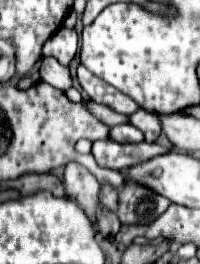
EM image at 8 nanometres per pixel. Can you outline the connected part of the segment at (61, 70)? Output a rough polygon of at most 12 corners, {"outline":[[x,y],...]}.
{"outline":[[41,58],[41,80],[57,90],[71,88],[69,68]]}

